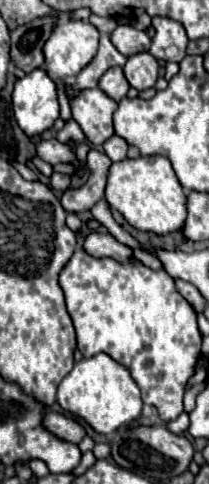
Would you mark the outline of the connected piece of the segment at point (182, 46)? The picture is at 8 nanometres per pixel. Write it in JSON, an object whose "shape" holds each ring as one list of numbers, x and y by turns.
{"shape":[[156,16,152,18,152,26,156,28,156,34,148,52,164,62,180,62,182,56,186,56,188,44,188,36,182,24]]}

